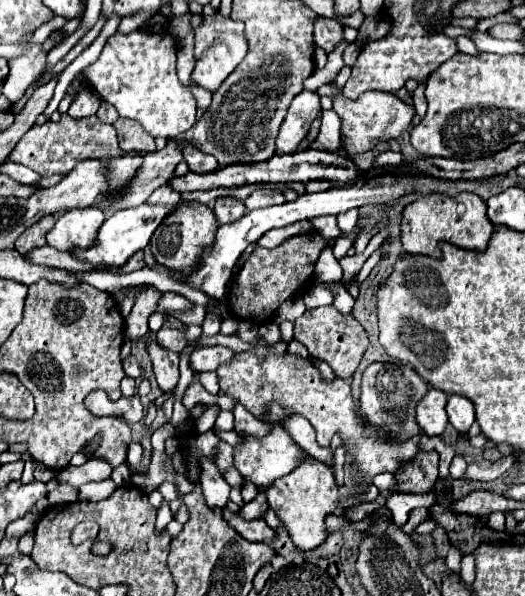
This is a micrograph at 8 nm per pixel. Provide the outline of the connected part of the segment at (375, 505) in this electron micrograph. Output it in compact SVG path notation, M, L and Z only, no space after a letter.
M390 490L380 491L380 497L372 502L364 502L356 507L344 510L344 516L351 521L361 521L374 511L384 507L386 499L392 494Z

